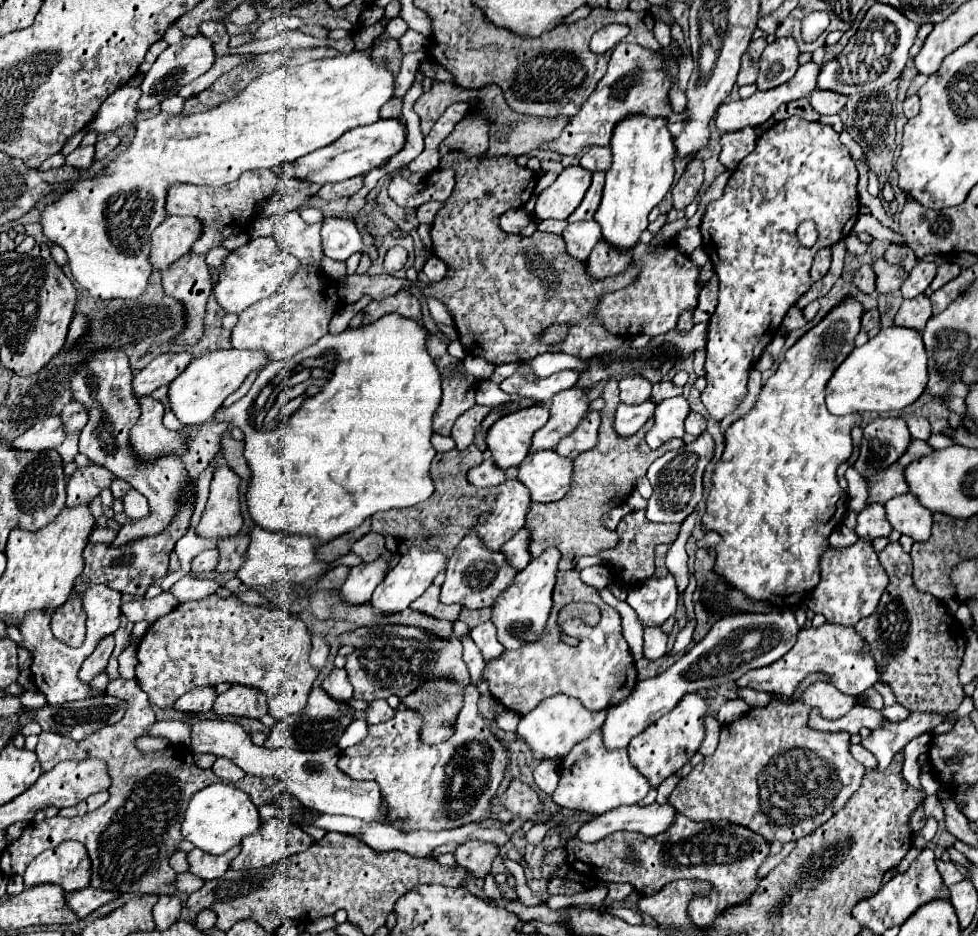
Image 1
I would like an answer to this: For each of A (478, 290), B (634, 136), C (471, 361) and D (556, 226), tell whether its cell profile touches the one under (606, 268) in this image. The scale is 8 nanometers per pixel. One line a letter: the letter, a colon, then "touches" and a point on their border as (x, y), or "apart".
A: touches (609, 276)
B: touches (615, 248)
C: apart
D: apart

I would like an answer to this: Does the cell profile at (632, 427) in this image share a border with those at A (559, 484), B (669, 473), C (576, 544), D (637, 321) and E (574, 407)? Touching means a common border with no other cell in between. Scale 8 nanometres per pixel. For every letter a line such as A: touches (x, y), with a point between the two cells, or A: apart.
A: apart
B: apart
C: touches (629, 436)
D: apart
E: apart

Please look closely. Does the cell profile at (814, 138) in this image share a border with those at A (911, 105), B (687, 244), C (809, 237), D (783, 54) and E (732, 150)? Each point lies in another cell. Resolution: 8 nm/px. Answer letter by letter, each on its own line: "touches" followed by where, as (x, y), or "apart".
A: apart
B: touches (701, 236)
C: touches (816, 230)
D: apart
E: touches (747, 154)

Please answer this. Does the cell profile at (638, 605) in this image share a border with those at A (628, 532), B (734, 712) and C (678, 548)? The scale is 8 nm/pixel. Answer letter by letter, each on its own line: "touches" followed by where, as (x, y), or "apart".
A: touches (641, 582)
B: apart
C: touches (675, 582)

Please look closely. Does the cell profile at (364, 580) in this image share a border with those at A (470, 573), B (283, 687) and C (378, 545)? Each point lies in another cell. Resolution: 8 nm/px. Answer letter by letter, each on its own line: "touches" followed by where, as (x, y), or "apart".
A: apart
B: apart
C: touches (374, 560)

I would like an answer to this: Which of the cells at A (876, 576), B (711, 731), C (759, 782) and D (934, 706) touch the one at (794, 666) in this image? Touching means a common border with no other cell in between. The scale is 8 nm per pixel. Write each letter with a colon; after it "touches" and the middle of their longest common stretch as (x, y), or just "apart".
A: touches (840, 624)
B: apart
C: touches (840, 690)
D: touches (869, 651)

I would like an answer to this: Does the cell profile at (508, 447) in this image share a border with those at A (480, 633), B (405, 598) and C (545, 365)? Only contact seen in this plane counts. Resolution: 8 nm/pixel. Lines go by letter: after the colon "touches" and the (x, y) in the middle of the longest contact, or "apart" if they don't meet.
A: apart
B: apart
C: apart

